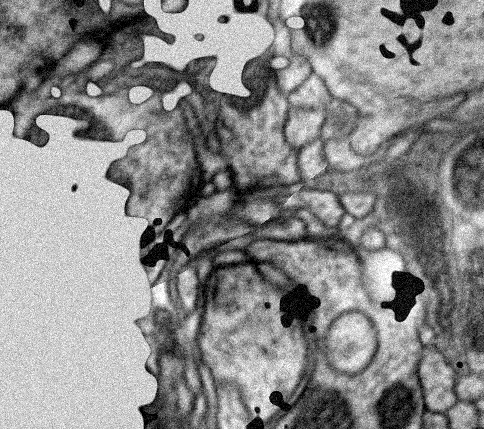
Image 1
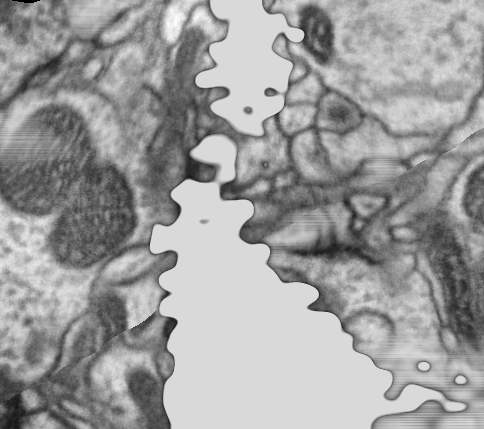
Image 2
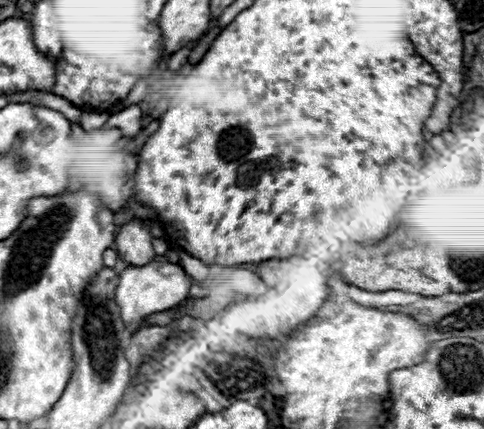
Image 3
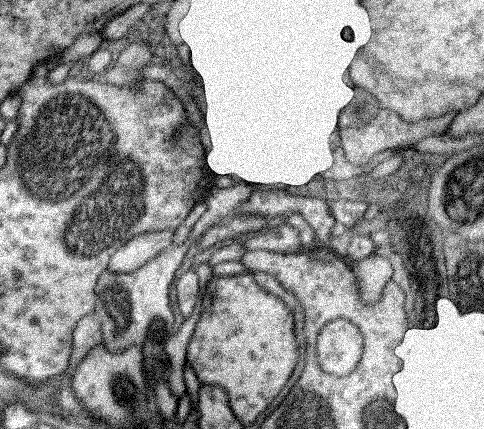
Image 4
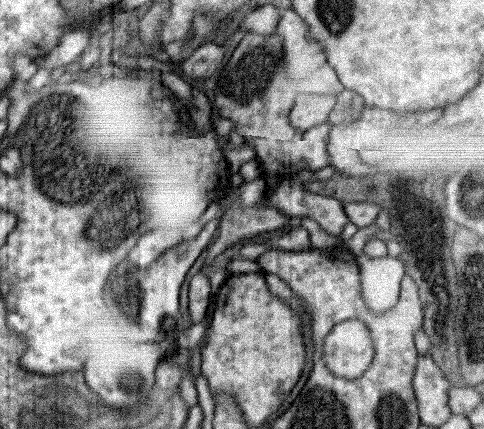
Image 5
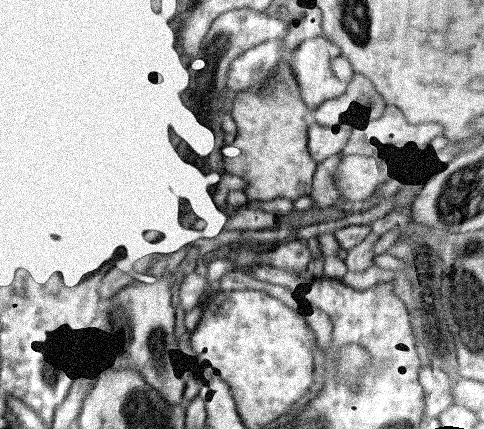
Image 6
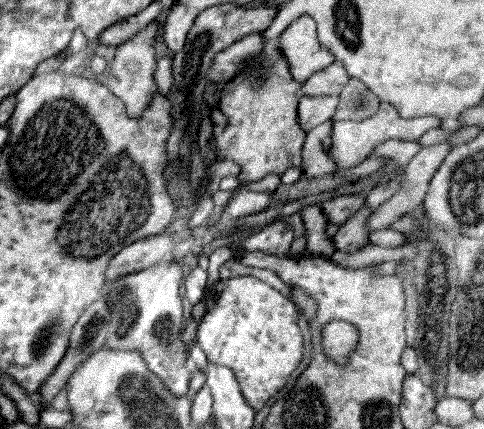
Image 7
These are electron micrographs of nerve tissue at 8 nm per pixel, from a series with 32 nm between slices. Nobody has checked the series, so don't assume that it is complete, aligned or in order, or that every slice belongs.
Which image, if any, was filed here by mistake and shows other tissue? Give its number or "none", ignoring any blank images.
3

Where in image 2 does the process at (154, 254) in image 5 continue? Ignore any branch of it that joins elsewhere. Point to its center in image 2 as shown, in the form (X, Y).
(139, 261)

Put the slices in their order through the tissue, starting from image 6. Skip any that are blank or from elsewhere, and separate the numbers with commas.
6, 7, 2, 4, 1, 5

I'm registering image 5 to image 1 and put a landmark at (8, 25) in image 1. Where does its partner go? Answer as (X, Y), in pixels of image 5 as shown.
(2, 16)

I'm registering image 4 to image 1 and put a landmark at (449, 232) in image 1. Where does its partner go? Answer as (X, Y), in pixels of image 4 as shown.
(438, 240)

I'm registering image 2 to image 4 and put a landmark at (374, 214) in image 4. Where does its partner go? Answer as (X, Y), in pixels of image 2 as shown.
(395, 210)

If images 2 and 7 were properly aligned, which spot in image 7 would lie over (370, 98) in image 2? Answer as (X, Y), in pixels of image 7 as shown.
(389, 87)

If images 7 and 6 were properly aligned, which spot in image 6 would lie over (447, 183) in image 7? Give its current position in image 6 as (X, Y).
(441, 188)

